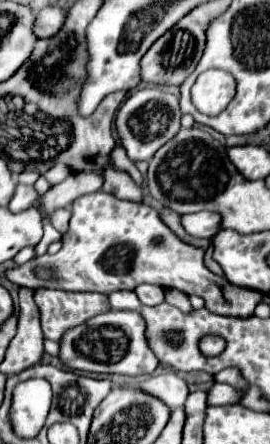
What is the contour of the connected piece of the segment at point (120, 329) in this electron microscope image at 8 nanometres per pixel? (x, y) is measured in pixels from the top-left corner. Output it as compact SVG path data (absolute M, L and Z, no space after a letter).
M137 310L97 314L95 318L83 322L83 326L75 326L63 334L59 340L59 360L73 370L95 374L151 374L159 366L159 360L147 344L145 326L147 324Z

